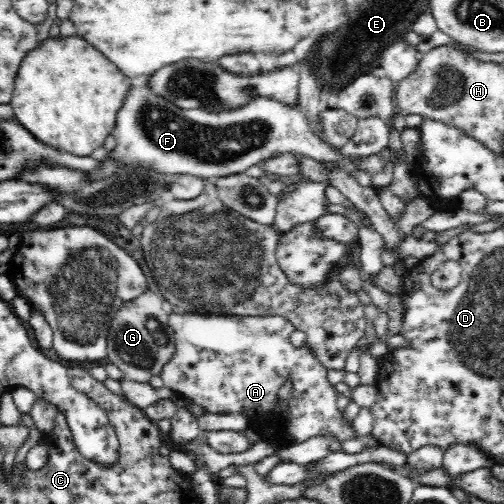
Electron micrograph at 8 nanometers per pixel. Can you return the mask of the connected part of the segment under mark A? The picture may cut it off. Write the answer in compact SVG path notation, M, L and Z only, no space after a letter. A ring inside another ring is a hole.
M194 313L169 314L167 323L175 333L175 351L172 358L162 367L163 384L174 394L190 399L193 404L206 409L208 413L242 413L251 421L253 428L263 428L268 443L288 444L304 442L314 436L333 436L336 447L345 440L361 437L344 419L344 411L338 410L338 392L328 381L328 369L306 346L294 347L290 337L294 325L283 316L238 316L238 315L197 315ZM290 380L294 387L292 398L286 408L278 405L278 391L284 382Z

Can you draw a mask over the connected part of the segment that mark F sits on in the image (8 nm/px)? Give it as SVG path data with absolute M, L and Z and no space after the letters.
M148 83L138 88L129 84L112 135L116 140L113 155L102 160L98 168L90 169L86 174L88 179L115 175L122 167L146 167L164 174L188 174L213 180L244 173L250 166L284 153L304 155L318 162L338 162L342 158L340 151L328 147L314 134L298 105L288 106L260 96L224 112L188 110L156 96Z

